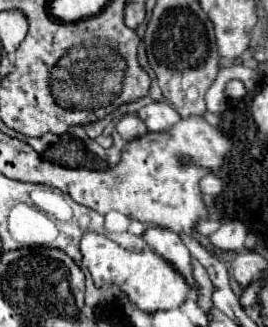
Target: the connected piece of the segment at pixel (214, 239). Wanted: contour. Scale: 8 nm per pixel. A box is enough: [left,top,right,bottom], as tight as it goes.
[211,223,247,253]

